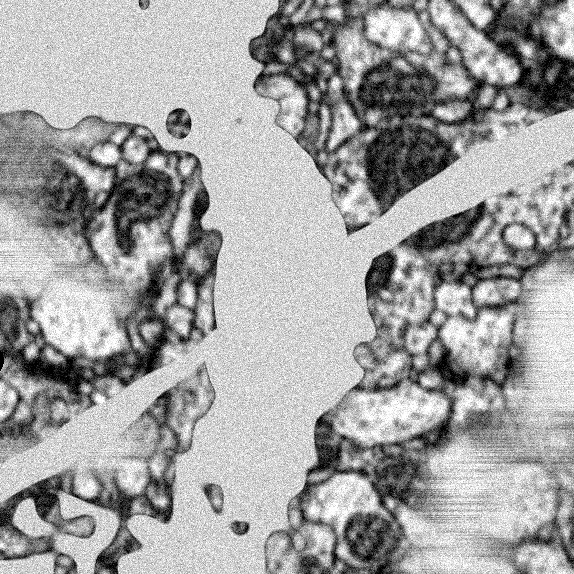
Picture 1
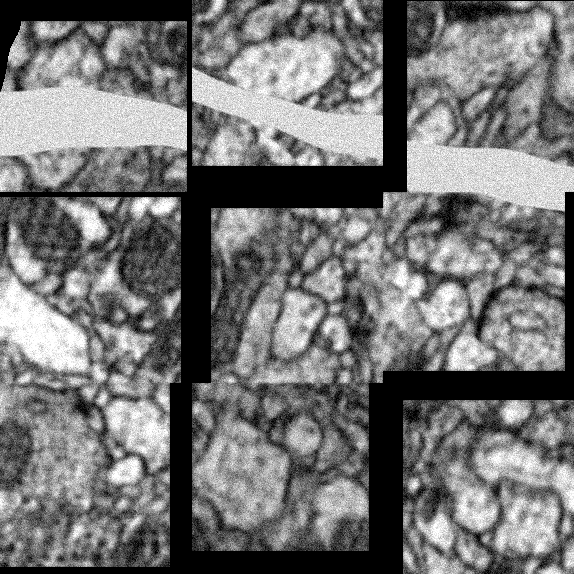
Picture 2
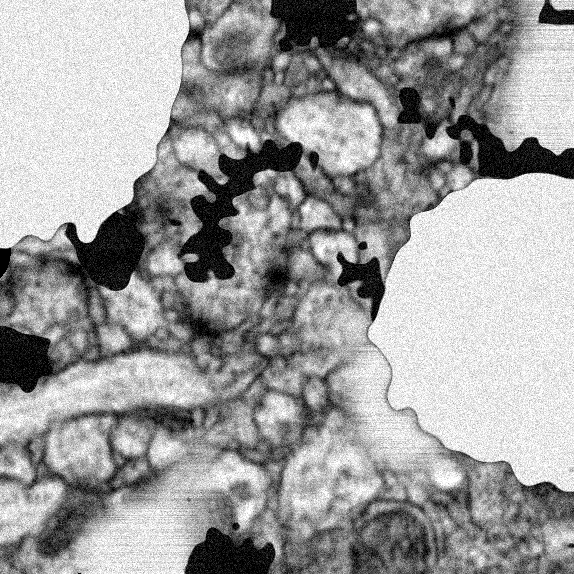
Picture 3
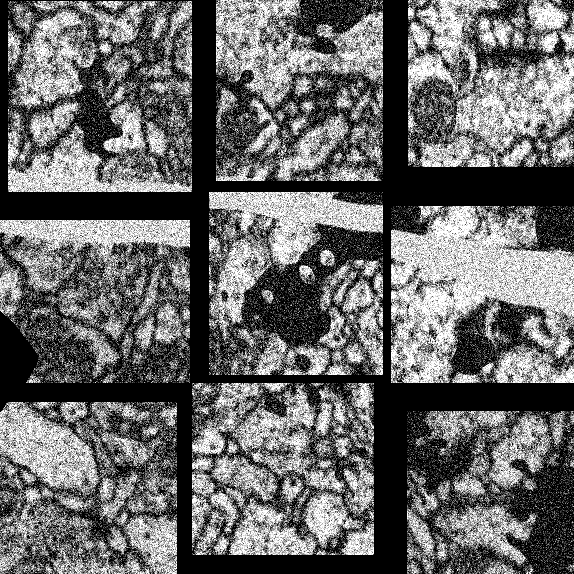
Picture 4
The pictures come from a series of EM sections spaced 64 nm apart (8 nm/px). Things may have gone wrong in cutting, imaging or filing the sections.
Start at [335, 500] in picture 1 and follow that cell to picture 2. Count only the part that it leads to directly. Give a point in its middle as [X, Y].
[351, 528]

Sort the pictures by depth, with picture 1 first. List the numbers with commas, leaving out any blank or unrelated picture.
1, 3, 4, 2

